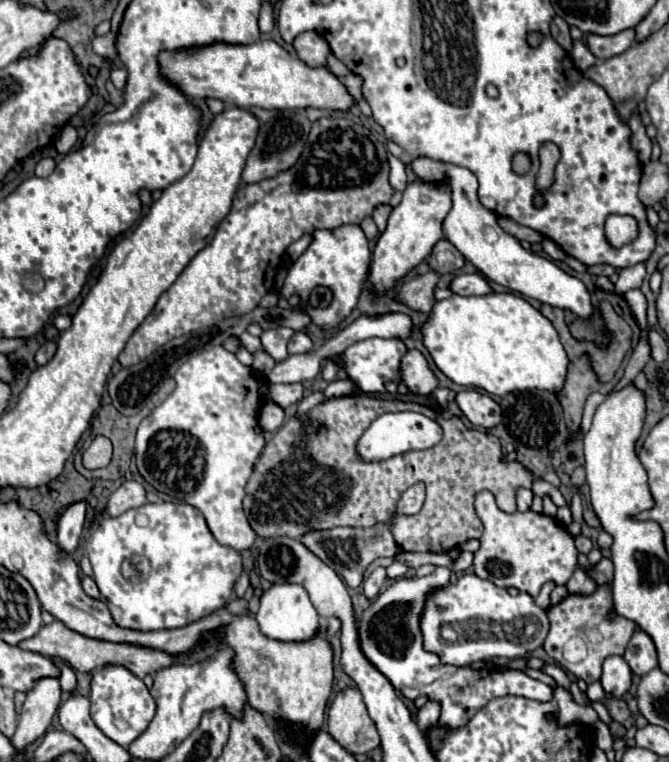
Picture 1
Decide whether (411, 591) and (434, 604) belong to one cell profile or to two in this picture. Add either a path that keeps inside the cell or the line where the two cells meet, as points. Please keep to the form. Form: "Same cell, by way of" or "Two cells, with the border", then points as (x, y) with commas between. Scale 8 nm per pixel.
Two cells, with the border (450, 582), (443, 587), (432, 589), (432, 592), (428, 593), (419, 620), (424, 651), (435, 653), (439, 659)

